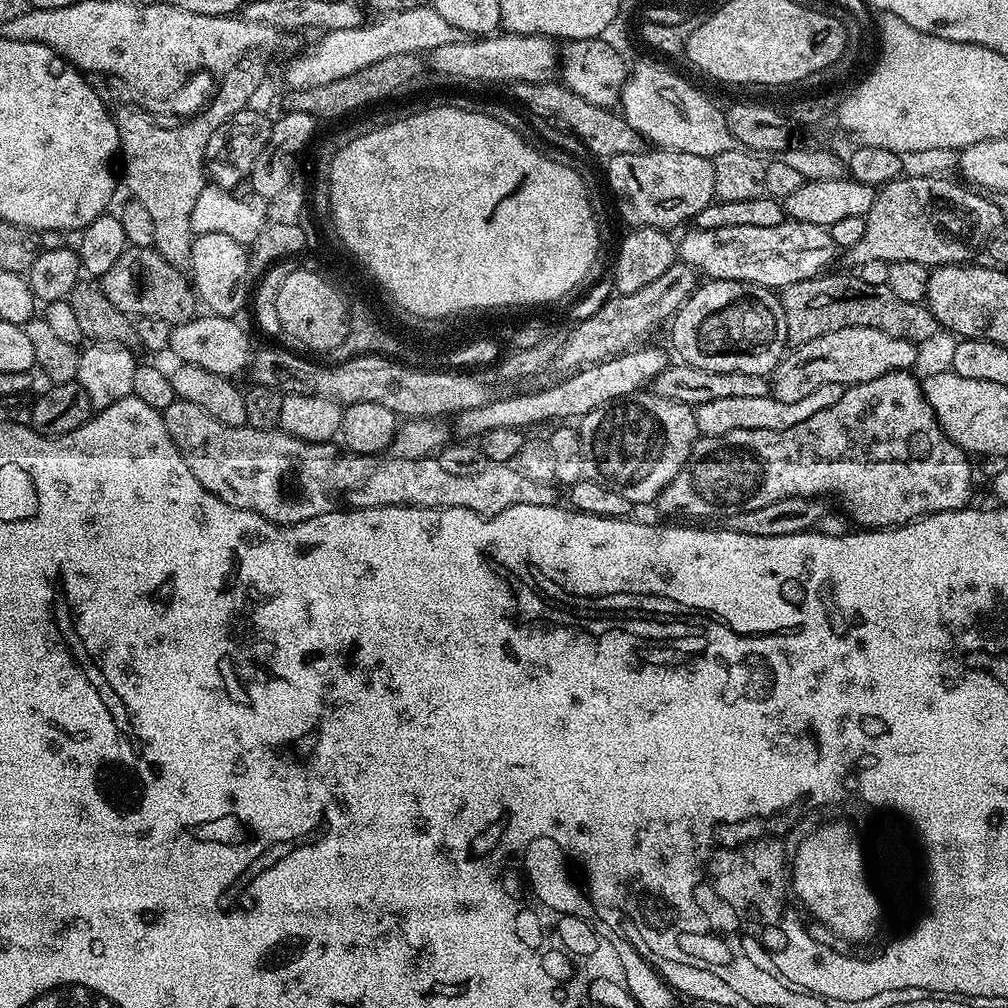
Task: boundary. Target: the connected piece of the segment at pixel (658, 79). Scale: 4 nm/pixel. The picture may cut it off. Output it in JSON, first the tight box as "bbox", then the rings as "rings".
{"bbox":[618,60,737,158],"rings":[[[652,60],[631,65],[618,108],[624,121],[634,126],[645,142],[666,152],[711,158],[737,147],[734,134],[730,134],[725,109],[720,109],[706,93],[699,92],[686,77]]]}

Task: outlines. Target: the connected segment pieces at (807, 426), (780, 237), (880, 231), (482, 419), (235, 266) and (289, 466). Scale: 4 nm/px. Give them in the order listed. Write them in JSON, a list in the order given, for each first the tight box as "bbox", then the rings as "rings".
[{"bbox":[654,371,974,530],"rings":[[[911,371],[907,372],[891,372],[890,374],[882,374],[882,378],[874,378],[870,382],[862,382],[861,384],[854,384],[845,387],[842,398],[838,398],[838,402],[834,402],[834,406],[826,406],[826,410],[818,410],[818,414],[813,414],[811,418],[806,418],[806,422],[798,422],[798,426],[790,426],[790,430],[730,430],[730,434],[725,436],[700,436],[697,439],[695,446],[692,448],[692,453],[687,462],[684,463],[684,468],[679,474],[671,480],[669,484],[663,490],[660,491],[660,495],[656,497],[654,501],[654,508],[657,508],[661,512],[661,517],[674,518],[670,516],[721,516],[721,518],[727,518],[738,514],[739,512],[745,512],[746,510],[758,510],[758,506],[767,506],[770,502],[778,502],[782,498],[790,498],[791,496],[811,496],[813,498],[825,498],[824,496],[837,496],[840,499],[839,507],[843,509],[845,513],[850,517],[853,525],[859,526],[864,530],[879,530],[881,528],[901,528],[904,524],[911,524],[914,520],[921,520],[924,516],[929,516],[935,512],[953,512],[959,508],[969,507],[970,501],[968,500],[972,496],[972,484],[974,485],[973,467],[974,460],[969,453],[965,452],[963,448],[958,447],[956,443],[940,428],[940,423],[936,420],[934,410],[930,406],[930,402],[926,402],[924,397],[924,389],[919,379],[915,380],[912,377]]]},{"bbox":[678,219,838,290],"rings":[[[785,219],[778,226],[722,226],[722,230],[702,230],[693,227],[692,232],[678,240],[678,256],[683,263],[695,268],[697,273],[714,280],[745,280],[751,284],[761,284],[763,288],[779,290],[794,282],[813,280],[814,277],[827,273],[832,259],[838,255],[838,249],[831,231],[810,222],[798,222]]]},{"bbox":[850,174,1006,266],"rings":[[[905,174],[884,185],[877,191],[874,206],[870,206],[864,217],[866,231],[862,239],[850,249],[853,265],[922,262],[929,266],[943,266],[971,261],[975,257],[972,255],[987,245],[990,234],[1001,228],[1006,218],[995,199],[960,184],[940,176]]]},{"bbox":[455,346,670,438],"rings":[[[637,346],[621,355],[611,356],[609,360],[604,360],[600,364],[589,364],[586,368],[581,368],[579,372],[573,372],[560,378],[557,384],[552,384],[549,388],[540,388],[537,392],[524,392],[521,396],[504,396],[493,398],[489,404],[478,406],[474,410],[466,410],[455,417],[456,428],[461,432],[461,437],[476,438],[486,430],[498,430],[499,428],[528,429],[530,424],[542,424],[546,420],[556,420],[552,422],[572,422],[577,418],[590,414],[603,404],[611,404],[614,400],[621,400],[624,396],[633,395],[641,390],[647,389],[652,381],[666,370],[670,363],[670,357],[660,348],[644,348],[648,346]]]},{"bbox":[190,234,250,317],"rings":[[[202,234],[201,236],[196,236],[192,241],[192,263],[190,265],[190,280],[194,285],[194,291],[198,297],[199,303],[201,305],[204,304],[209,313],[214,316],[231,316],[235,317],[237,315],[236,311],[239,310],[240,307],[243,306],[244,303],[249,303],[250,300],[250,284],[248,288],[248,283],[250,283],[250,277],[248,275],[248,250],[245,245],[239,244],[238,242],[234,242],[234,238],[229,238],[226,234]]]},{"bbox":[162,399,374,524],"rings":[[[176,399],[162,415],[186,466],[206,491],[275,524],[306,522],[333,511],[336,499],[360,487],[374,467],[369,457],[336,449],[332,442],[306,442],[271,428],[226,426],[194,402]]]}]

